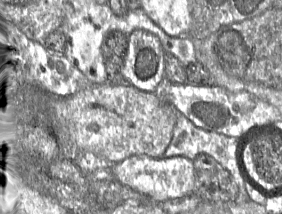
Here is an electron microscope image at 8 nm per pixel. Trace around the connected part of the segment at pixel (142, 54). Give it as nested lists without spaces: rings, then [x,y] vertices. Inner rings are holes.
[[[145,30],[130,32],[122,66],[125,81],[139,90],[155,92],[164,70],[165,51],[160,39]]]

